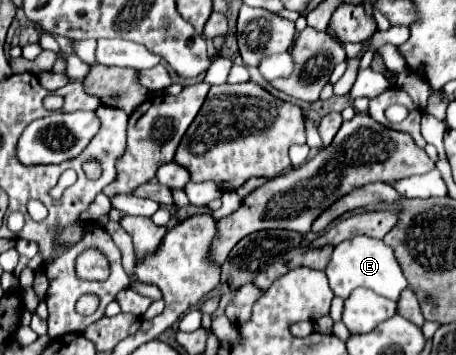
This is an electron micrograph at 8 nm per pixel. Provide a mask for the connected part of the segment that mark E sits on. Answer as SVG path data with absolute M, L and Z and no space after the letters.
M356 236L356 238L340 242L340 246L334 248L332 260L324 272L330 280L332 292L336 296L340 296L342 300L346 300L352 294L352 290L356 290L356 288L368 288L384 298L392 298L394 302L398 302L402 290L408 288L408 280L394 256L394 250L376 238Z

